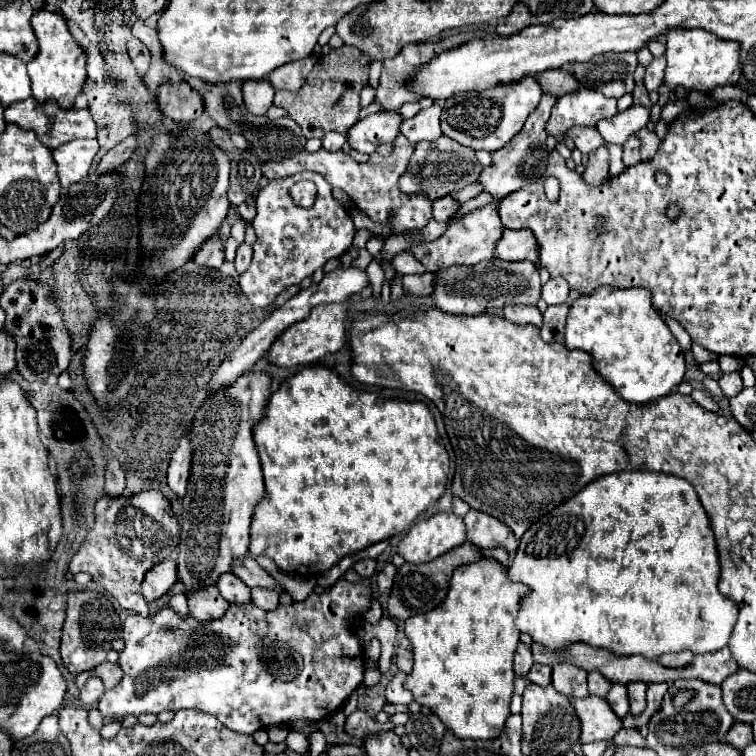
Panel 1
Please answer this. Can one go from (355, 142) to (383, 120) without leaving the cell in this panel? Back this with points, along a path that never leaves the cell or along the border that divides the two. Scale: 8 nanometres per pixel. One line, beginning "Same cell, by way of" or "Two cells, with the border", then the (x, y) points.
Same cell, by way of (369, 122)

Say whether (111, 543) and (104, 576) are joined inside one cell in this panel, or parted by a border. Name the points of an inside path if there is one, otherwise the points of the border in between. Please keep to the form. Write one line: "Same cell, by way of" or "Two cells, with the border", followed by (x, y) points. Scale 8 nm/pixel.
Same cell, by way of (105, 561)

